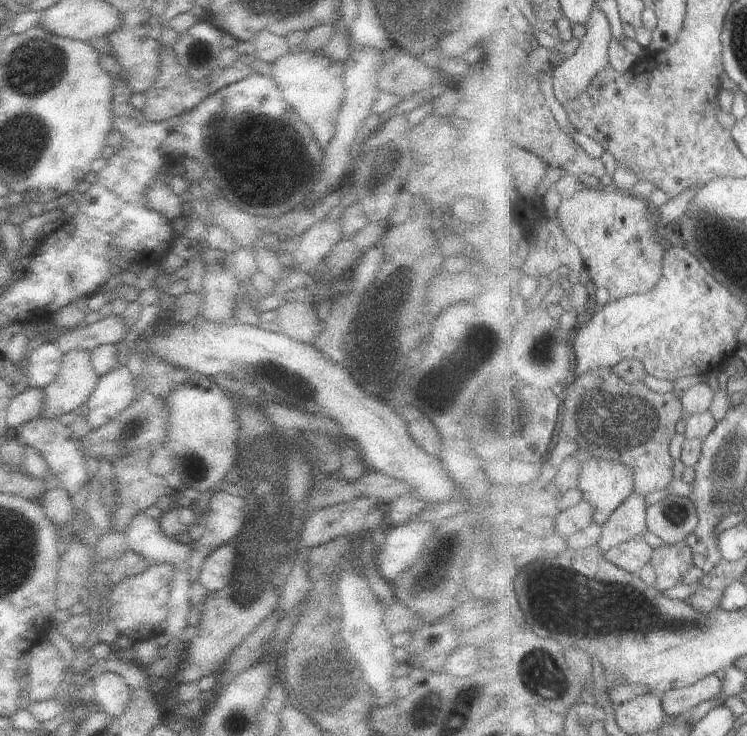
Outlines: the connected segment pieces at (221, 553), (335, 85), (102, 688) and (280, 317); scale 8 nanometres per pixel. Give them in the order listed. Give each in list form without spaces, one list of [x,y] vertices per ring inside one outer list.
[[[232,543],[218,546],[205,558],[199,574],[199,583],[208,592],[222,590],[232,580],[235,560],[235,547]]]
[[[328,50],[320,52],[298,52],[298,54],[285,54],[271,65],[272,78],[276,81],[278,88],[284,92],[286,102],[298,112],[298,116],[308,124],[320,144],[322,150],[326,150],[330,144],[334,132],[338,114],[344,104],[345,64],[336,62],[330,56]]]
[[[101,672],[91,681],[95,690],[95,706],[104,709],[112,720],[130,708],[131,688],[120,674]]]
[[[302,301],[286,302],[271,315],[276,326],[292,340],[313,344],[322,332],[316,308]]]

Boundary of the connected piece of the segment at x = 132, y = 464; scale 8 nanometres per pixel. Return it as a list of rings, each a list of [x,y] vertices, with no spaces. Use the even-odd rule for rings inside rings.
[[[136,449],[134,452],[126,454],[126,456],[120,456],[120,458],[113,463],[114,482],[116,482],[116,502],[118,502],[118,508],[114,510],[114,516],[112,516],[112,528],[114,532],[127,533],[130,524],[132,524],[132,521],[136,518],[136,514],[140,514],[150,508],[150,506],[156,505],[158,499],[162,498],[162,496],[170,496],[172,492],[176,492],[176,496],[179,496],[179,493],[168,485],[165,478],[162,478],[162,476],[156,476],[156,474],[150,470],[149,462],[152,455],[153,453],[148,452],[148,450]]]

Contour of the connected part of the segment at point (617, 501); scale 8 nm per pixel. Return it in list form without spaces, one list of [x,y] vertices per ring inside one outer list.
[[[592,458],[584,464],[584,474],[582,474],[582,490],[586,492],[586,500],[590,500],[596,506],[596,522],[604,526],[610,520],[610,517],[625,504],[628,498],[635,492],[636,475],[634,470],[616,460],[602,460],[602,458]]]

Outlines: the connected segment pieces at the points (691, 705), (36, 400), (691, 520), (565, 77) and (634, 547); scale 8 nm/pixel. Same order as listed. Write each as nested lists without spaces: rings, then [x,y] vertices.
[[[716,674],[684,688],[672,689],[664,695],[665,709],[668,717],[688,715],[700,704],[716,698],[723,692],[723,680]]]
[[[40,387],[24,390],[12,400],[7,412],[7,426],[15,433],[26,422],[36,420],[44,410],[44,389]]]
[[[668,495],[664,500],[649,506],[649,530],[666,543],[686,541],[701,525],[701,515],[691,497]]]
[[[597,6],[594,9],[592,16],[587,22],[587,26],[588,32],[581,40],[581,45],[577,48],[577,51],[569,57],[564,57],[563,63],[552,73],[552,80],[543,84],[555,91],[555,95],[564,106],[570,100],[580,98],[582,93],[592,86],[594,77],[599,76],[600,72],[606,70],[610,65],[610,46],[614,42],[614,36],[612,35],[610,18],[602,10],[602,7]]]
[[[636,538],[609,550],[605,555],[616,566],[622,567],[632,574],[640,575],[640,571],[654,558],[655,548],[644,539]]]

